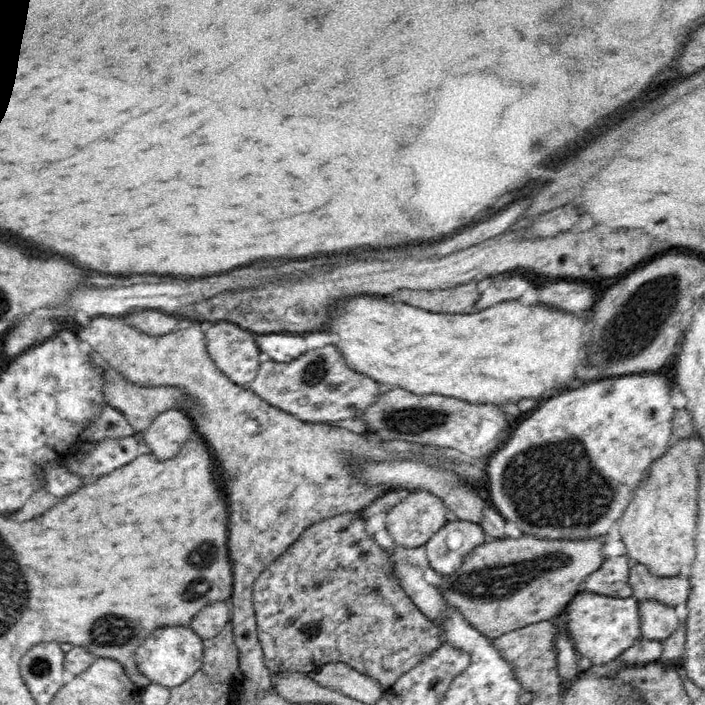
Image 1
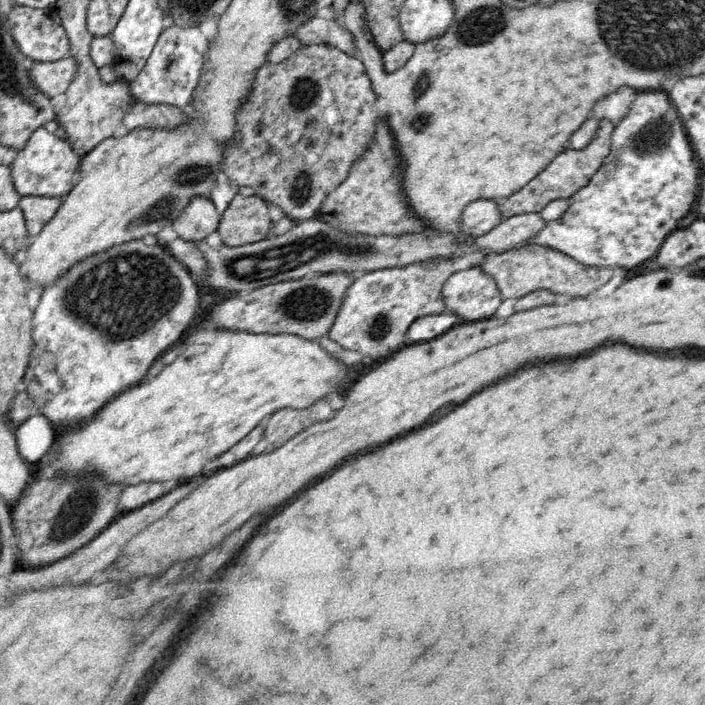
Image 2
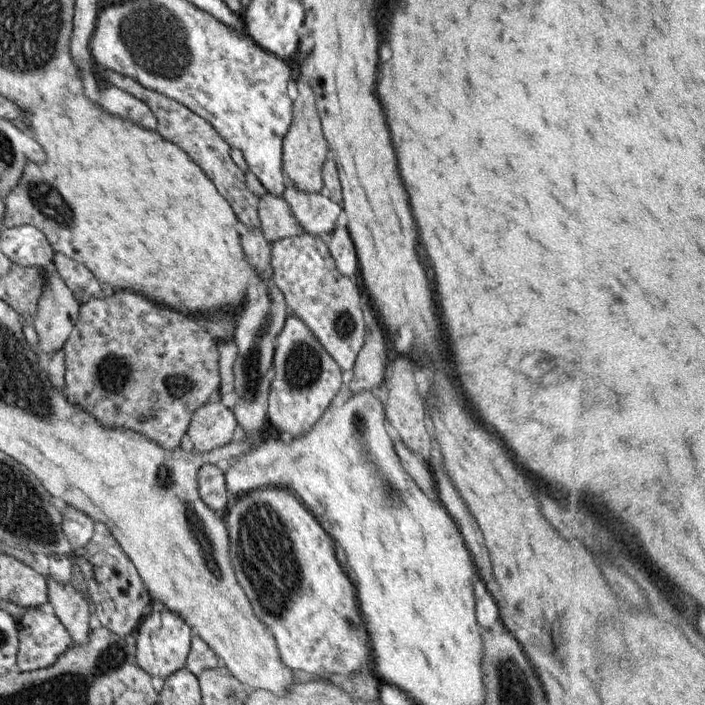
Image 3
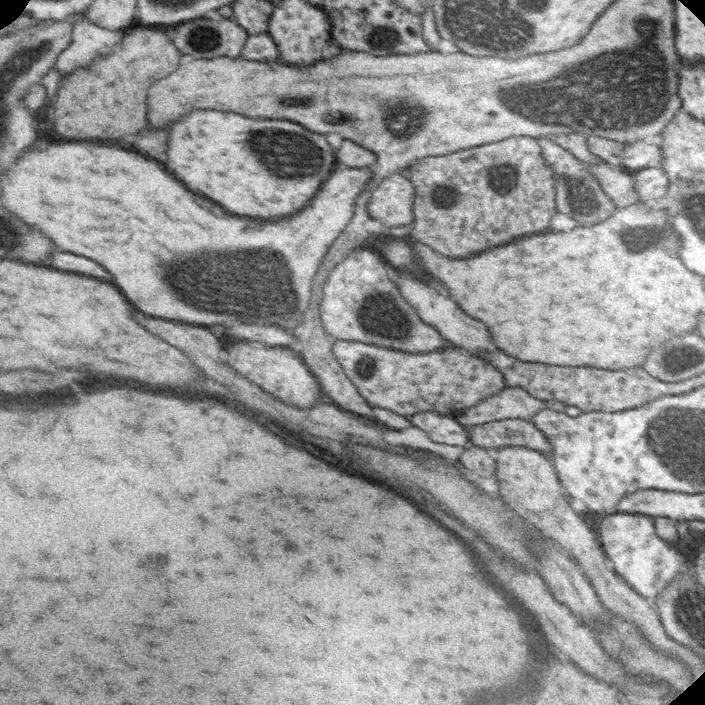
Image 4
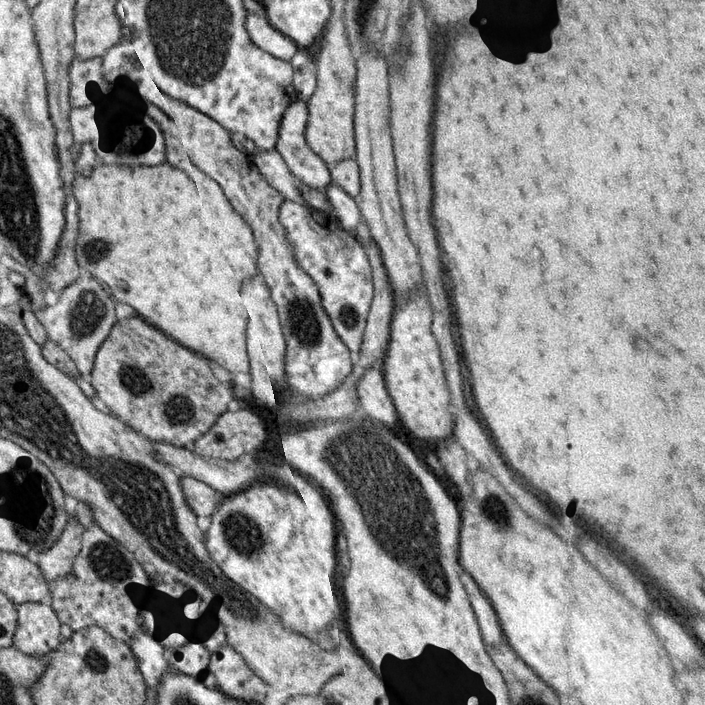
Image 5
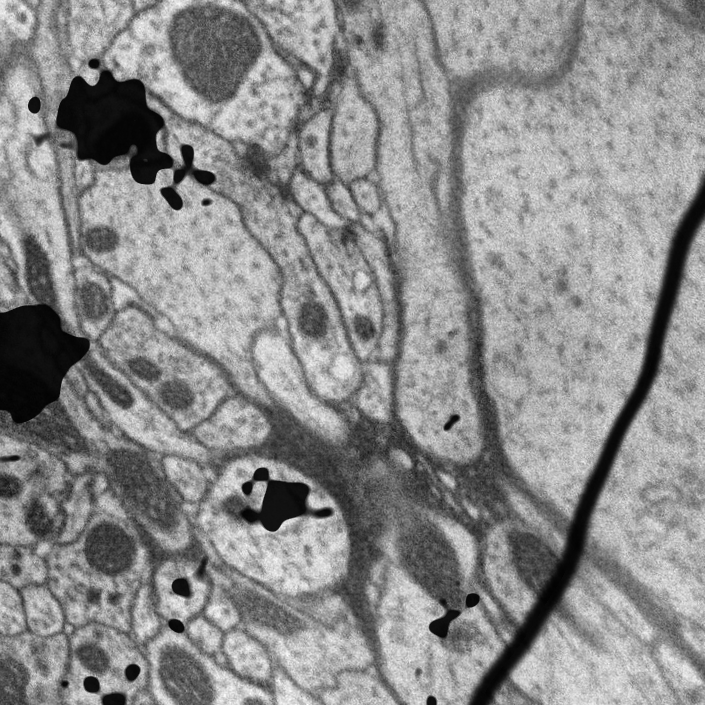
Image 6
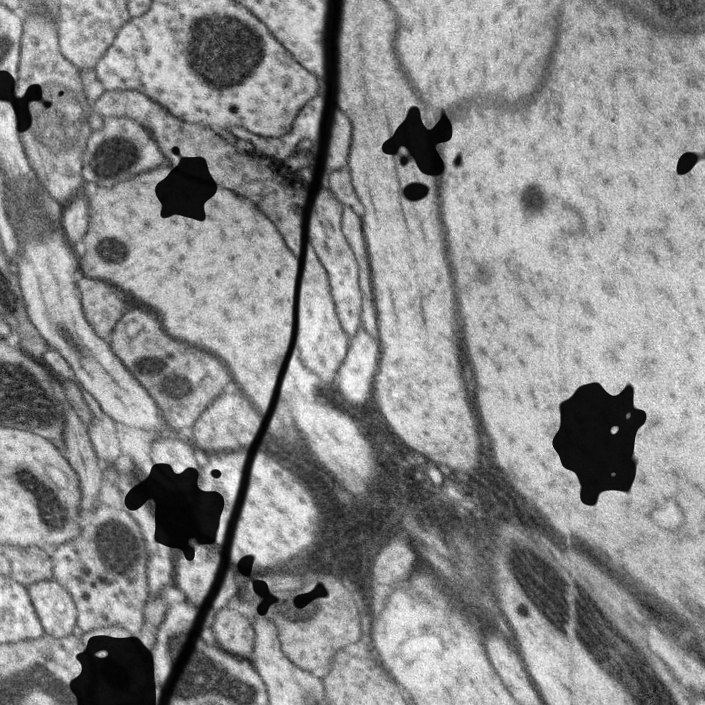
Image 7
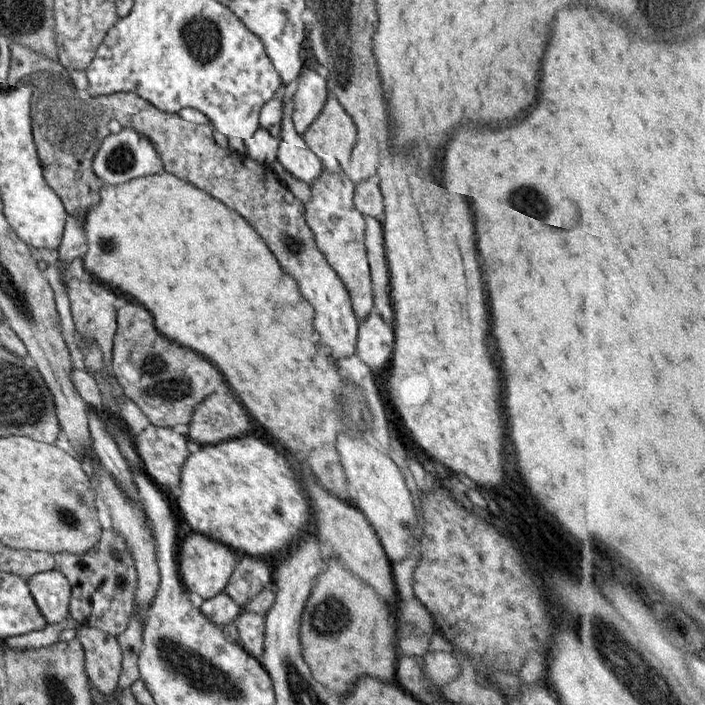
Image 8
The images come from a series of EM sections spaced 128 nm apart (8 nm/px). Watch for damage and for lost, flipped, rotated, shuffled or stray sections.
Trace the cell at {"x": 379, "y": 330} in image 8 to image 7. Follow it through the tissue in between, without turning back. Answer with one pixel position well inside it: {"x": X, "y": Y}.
{"x": 354, "y": 380}

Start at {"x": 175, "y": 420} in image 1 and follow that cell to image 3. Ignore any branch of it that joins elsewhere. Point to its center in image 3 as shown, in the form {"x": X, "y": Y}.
{"x": 253, "y": 244}

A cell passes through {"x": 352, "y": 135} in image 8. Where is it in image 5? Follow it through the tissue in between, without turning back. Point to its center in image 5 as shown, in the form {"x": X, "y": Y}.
{"x": 330, "y": 133}

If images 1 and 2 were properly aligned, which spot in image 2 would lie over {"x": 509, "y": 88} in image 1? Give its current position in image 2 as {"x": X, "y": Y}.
{"x": 278, "y": 656}

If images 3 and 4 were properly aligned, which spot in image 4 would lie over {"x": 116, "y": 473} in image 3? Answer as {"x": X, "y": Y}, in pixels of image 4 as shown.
{"x": 439, "y": 107}

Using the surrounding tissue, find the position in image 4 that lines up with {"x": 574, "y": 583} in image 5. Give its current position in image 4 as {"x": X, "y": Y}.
{"x": 21, "y": 343}

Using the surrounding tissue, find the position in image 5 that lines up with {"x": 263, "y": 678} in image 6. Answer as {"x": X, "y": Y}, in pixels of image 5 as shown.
{"x": 255, "y": 685}

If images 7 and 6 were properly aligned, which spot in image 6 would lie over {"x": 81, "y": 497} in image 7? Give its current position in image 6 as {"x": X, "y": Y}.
{"x": 80, "y": 504}

